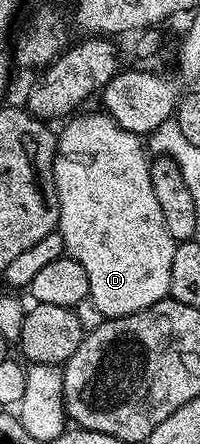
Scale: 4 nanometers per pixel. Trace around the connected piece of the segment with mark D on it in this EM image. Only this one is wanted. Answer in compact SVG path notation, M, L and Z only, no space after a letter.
M96 110L88 116L76 115L74 118L68 119L62 125L63 133L60 131L57 136L57 147L55 150L55 193L59 199L59 222L57 231L59 237L63 240L63 251L71 259L76 260L85 270L85 278L89 278L89 300L95 303L95 308L100 312L100 317L110 318L113 316L128 316L129 314L137 314L141 310L145 310L149 306L153 306L157 302L168 299L171 291L169 290L169 278L173 275L173 254L175 253L176 240L173 234L169 234L169 226L165 226L165 218L161 215L161 206L157 203L157 194L153 194L153 182L151 176L139 176L141 182L133 182L133 176L125 176L125 180L121 180L119 176L105 176L101 178L101 162L103 162L103 152L140 152L137 146L145 146L144 141L136 136L134 132L125 130L121 127L113 117L104 114L102 111Z

